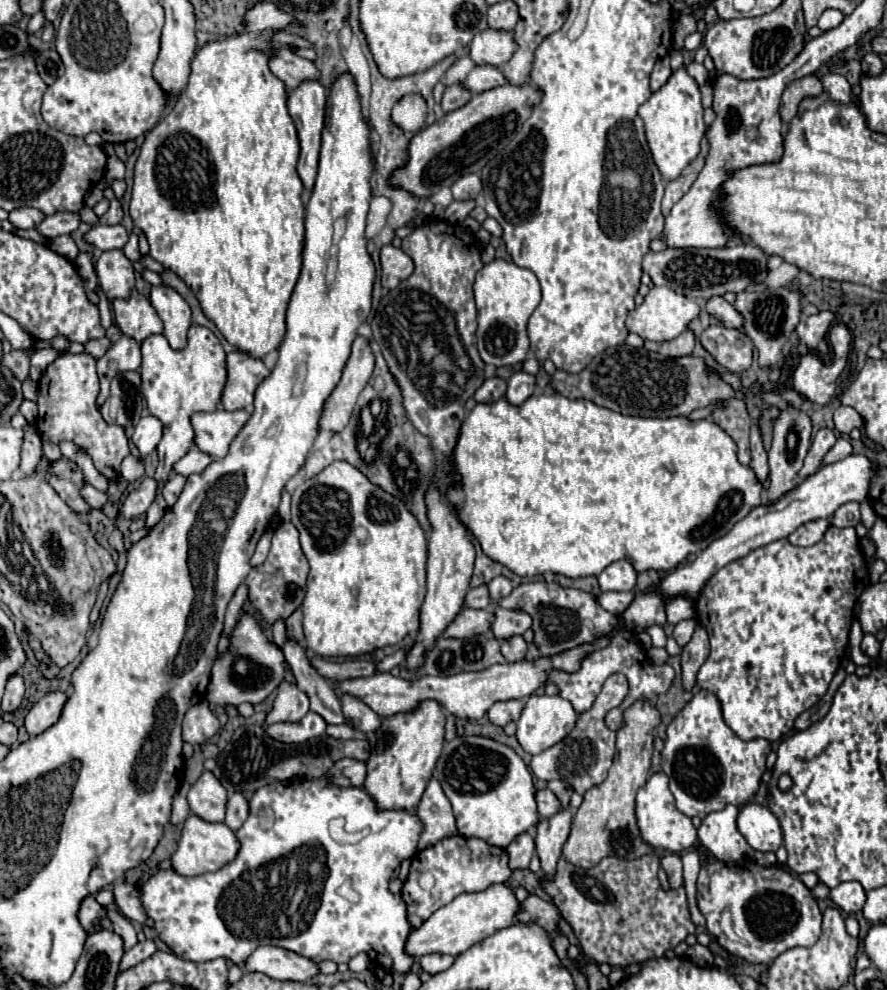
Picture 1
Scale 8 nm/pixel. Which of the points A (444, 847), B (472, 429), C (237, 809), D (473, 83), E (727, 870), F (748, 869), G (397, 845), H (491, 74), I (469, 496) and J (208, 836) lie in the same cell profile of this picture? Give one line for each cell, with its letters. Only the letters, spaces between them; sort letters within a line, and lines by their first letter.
A
B I
C
D H
E F
G
J

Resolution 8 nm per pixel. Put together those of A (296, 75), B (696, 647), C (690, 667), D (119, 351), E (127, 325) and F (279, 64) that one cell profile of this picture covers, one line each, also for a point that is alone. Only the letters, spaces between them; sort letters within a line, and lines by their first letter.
A F
B C
D
E

